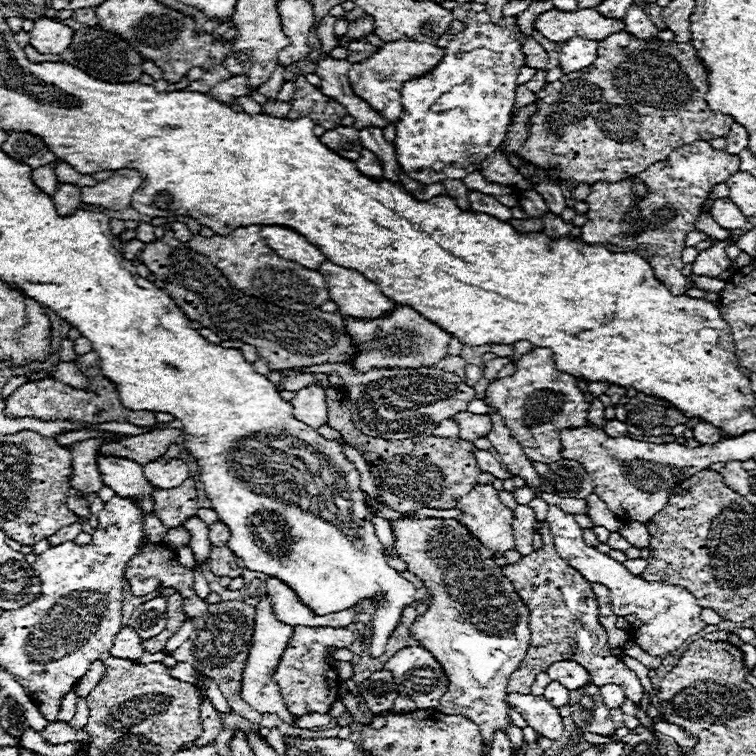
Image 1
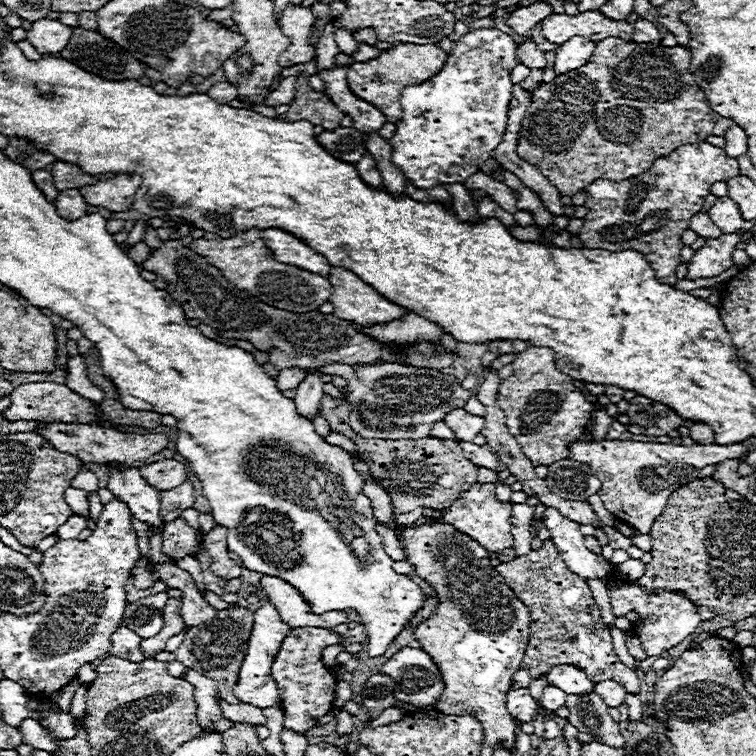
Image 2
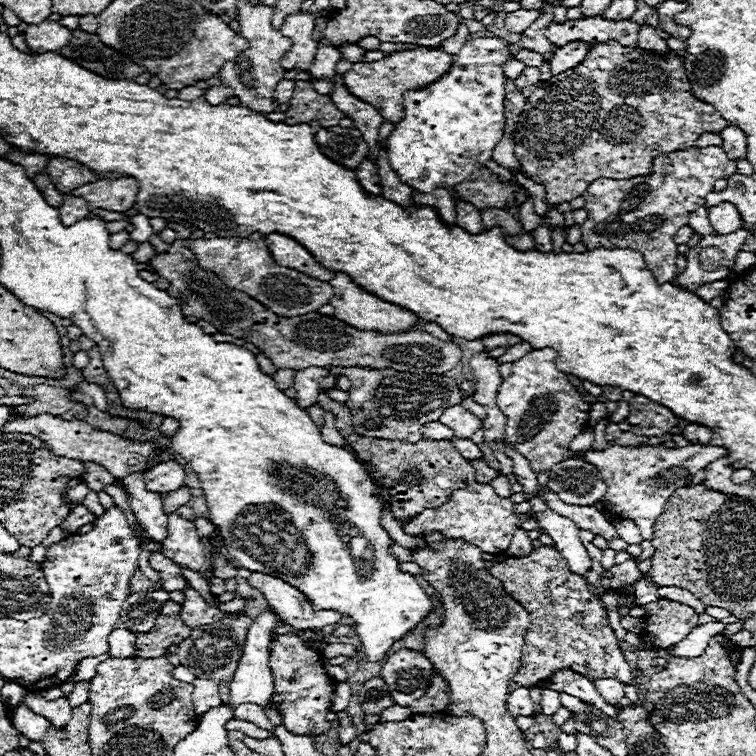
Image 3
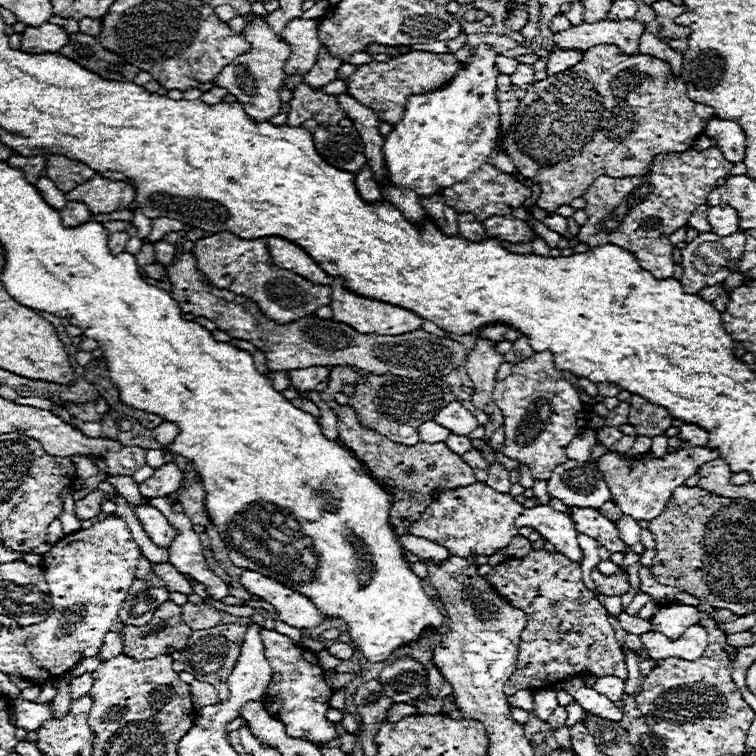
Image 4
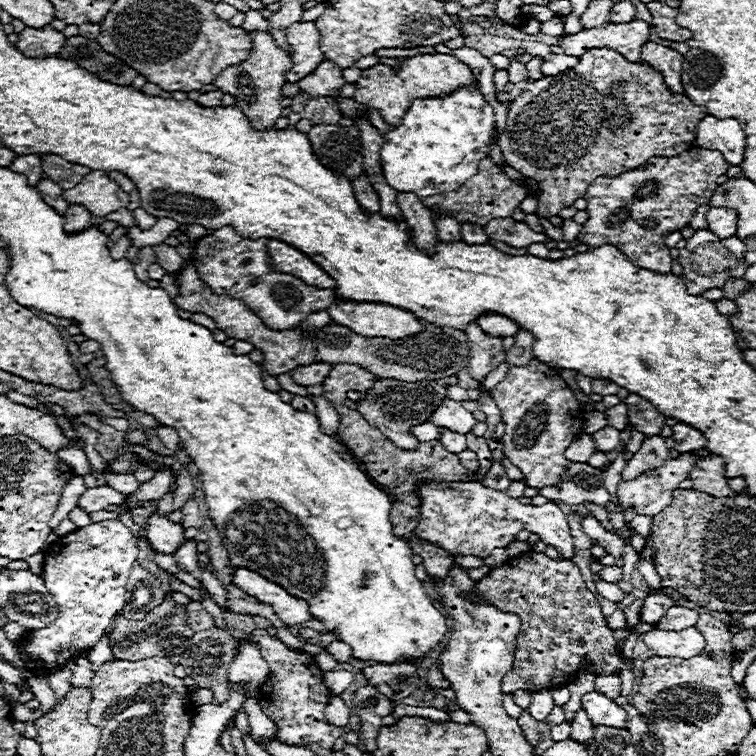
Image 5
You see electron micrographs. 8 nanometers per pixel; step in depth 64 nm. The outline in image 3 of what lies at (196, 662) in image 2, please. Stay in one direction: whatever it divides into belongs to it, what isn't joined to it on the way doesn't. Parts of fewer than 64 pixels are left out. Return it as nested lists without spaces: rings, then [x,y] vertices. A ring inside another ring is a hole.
[[[234,614],[234,618],[224,616],[224,618],[220,618],[220,622],[214,622],[212,626],[200,626],[200,628],[192,630],[190,636],[184,638],[184,642],[180,642],[180,646],[178,646],[176,654],[180,658],[180,664],[188,666],[196,678],[214,680],[220,686],[220,698],[224,702],[230,700],[228,684],[232,682],[238,662],[242,658],[240,654],[244,650],[250,624],[252,624],[252,618],[248,614]]]

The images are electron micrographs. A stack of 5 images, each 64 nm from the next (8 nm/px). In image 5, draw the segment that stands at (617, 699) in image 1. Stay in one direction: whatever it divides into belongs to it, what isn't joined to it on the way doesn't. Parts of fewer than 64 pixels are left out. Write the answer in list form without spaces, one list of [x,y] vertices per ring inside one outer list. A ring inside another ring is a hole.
[[[614,674],[596,676],[596,686],[594,686],[594,690],[614,700],[614,698],[620,696],[620,692],[622,692],[622,680],[620,680],[620,676],[614,676]]]

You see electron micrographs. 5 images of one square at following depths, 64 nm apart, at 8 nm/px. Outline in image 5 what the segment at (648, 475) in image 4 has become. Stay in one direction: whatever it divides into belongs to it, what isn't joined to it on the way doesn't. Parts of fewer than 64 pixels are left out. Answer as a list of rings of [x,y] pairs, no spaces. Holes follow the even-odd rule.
[[[682,452],[678,458],[668,458],[660,468],[646,470],[640,476],[636,476],[634,480],[620,480],[616,496],[622,504],[622,508],[624,510],[634,508],[636,514],[644,514],[644,516],[660,514],[672,502],[672,492],[678,488],[678,484],[682,480],[688,478],[688,474],[696,462],[698,462],[698,456],[694,452]]]

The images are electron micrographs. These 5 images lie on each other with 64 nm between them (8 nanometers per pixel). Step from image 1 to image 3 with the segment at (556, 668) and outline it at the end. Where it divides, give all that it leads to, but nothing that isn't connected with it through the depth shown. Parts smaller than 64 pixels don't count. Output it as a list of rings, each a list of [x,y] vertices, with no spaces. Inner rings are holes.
[[[558,670],[554,672],[548,680],[546,680],[546,686],[552,688],[552,690],[558,690],[558,692],[566,692],[570,696],[576,696],[576,698],[582,698],[584,702],[594,702],[594,706],[600,706],[608,716],[616,716],[616,708],[614,706],[608,706],[598,690],[594,688],[594,682],[584,678],[582,674],[574,672],[574,670]]]

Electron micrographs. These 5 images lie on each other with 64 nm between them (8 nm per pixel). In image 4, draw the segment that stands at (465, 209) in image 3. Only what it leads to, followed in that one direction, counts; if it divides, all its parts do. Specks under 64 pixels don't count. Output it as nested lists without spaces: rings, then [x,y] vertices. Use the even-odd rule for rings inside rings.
[[[466,212],[466,214],[458,214],[458,228],[460,228],[460,234],[478,242],[482,238],[486,238],[486,230],[482,226],[482,222],[472,214],[472,212]]]

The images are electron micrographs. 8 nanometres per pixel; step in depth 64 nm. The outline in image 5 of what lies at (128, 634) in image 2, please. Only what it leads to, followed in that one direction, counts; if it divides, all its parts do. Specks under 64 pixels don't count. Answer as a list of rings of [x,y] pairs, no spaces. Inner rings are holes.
[[[104,636],[104,638],[102,638],[102,640],[92,648],[92,652],[90,652],[86,658],[90,660],[94,672],[98,670],[98,666],[102,666],[104,662],[112,660],[112,642],[110,642],[110,638]]]

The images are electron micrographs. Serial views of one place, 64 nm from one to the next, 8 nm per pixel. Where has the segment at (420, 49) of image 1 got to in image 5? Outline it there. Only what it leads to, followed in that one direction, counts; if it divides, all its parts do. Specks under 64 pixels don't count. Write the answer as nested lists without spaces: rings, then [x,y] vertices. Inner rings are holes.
[[[418,54],[412,58],[404,58],[398,72],[394,72],[392,66],[386,64],[376,64],[362,70],[360,78],[354,82],[356,92],[352,98],[358,104],[378,110],[384,122],[398,126],[408,106],[412,104],[412,98],[434,98],[436,94],[448,94],[448,90],[456,90],[460,82],[472,82],[472,70],[466,64],[458,62],[450,54]]]

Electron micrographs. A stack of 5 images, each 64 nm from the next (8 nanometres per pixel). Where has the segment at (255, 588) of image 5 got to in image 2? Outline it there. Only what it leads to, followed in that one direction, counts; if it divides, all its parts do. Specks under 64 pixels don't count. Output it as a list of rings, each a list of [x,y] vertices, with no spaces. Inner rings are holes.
[[[262,576],[260,586],[266,590],[268,600],[276,606],[280,620],[290,624],[292,628],[296,626],[312,626],[312,628],[334,628],[340,624],[348,622],[346,612],[324,612],[324,614],[314,614],[300,596],[296,588],[292,588],[288,582],[276,576]]]

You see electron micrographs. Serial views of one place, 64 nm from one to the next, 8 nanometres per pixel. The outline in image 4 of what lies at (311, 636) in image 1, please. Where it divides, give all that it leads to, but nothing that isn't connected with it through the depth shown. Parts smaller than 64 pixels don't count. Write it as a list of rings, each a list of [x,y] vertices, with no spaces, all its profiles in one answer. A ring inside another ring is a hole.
[[[264,630],[266,658],[272,668],[272,682],[268,694],[264,696],[266,712],[286,726],[286,734],[292,738],[306,738],[314,744],[326,744],[338,738],[338,726],[326,720],[326,710],[330,708],[332,686],[324,680],[324,668],[318,664],[316,654],[294,644],[284,634],[274,630]]]

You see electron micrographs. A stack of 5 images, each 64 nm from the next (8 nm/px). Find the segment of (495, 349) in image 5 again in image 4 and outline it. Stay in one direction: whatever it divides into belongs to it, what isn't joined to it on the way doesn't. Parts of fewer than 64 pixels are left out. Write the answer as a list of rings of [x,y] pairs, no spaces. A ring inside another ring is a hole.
[[[478,332],[474,334],[474,338],[476,338],[476,348],[470,352],[466,360],[468,376],[474,382],[474,394],[470,396],[470,402],[488,414],[488,424],[484,424],[486,428],[484,438],[488,440],[504,424],[504,416],[492,400],[492,392],[496,386],[496,372],[504,362],[504,356],[494,350],[496,344],[482,340]]]

